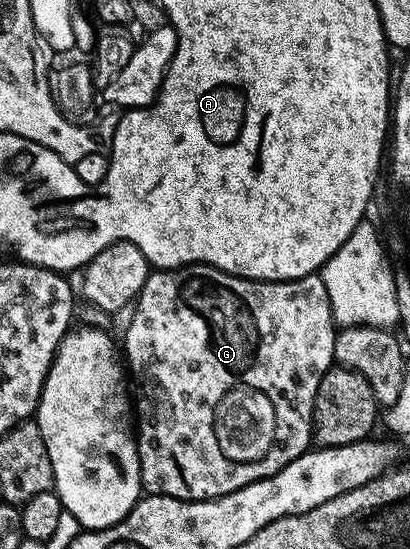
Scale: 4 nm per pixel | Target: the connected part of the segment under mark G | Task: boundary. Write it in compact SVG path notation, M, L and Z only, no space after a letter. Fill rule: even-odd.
M184 265L182 269L161 269L148 272L147 282L134 302L135 314L127 325L127 353L125 349L125 365L133 382L133 409L137 414L137 444L139 447L139 483L148 494L157 497L176 497L182 501L210 501L213 497L224 497L249 483L257 483L266 477L277 475L281 467L293 463L302 453L313 445L313 422L315 419L315 400L317 387L321 379L332 368L335 361L335 335L337 326L331 314L329 291L325 291L322 276L312 275L296 281L250 281L248 277L234 277L212 265ZM237 386L253 387L261 391L273 403L273 427L271 438L266 442L269 451L256 461L238 461L229 459L225 451L221 451L221 443L217 443L215 434L215 409Z

